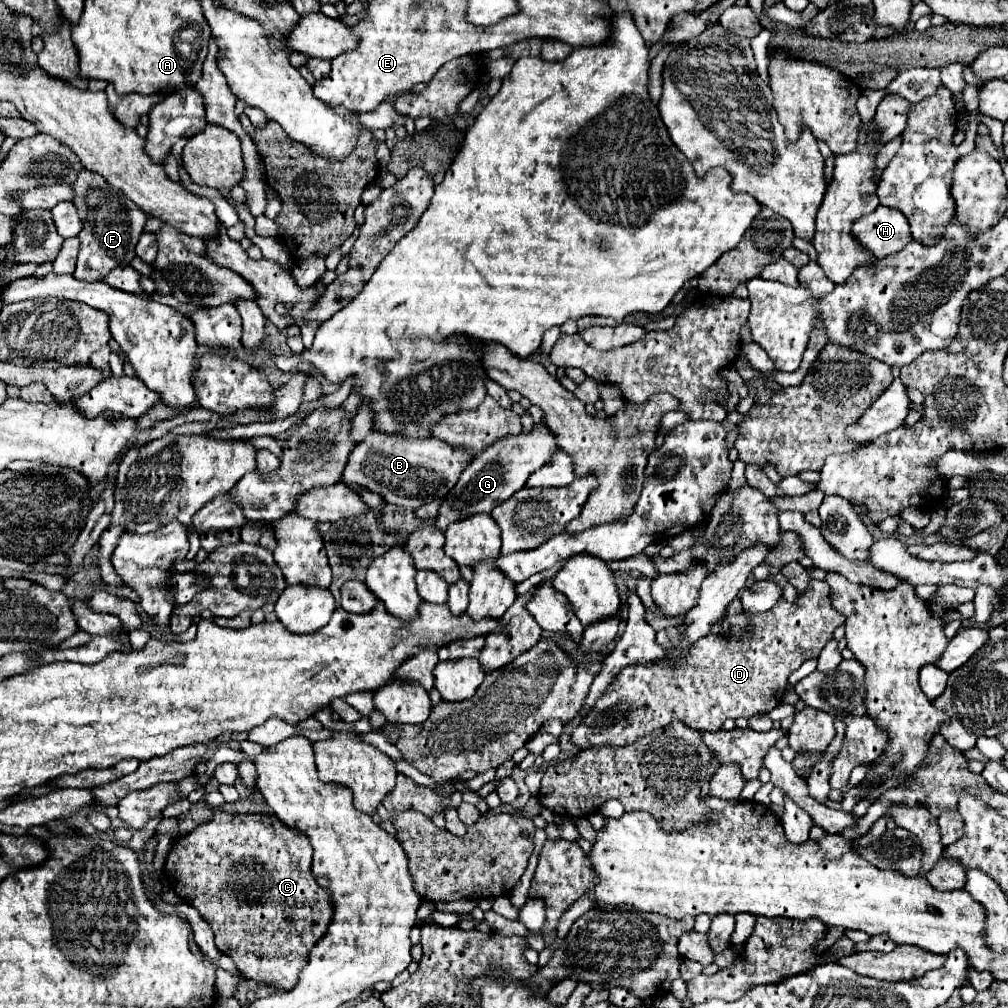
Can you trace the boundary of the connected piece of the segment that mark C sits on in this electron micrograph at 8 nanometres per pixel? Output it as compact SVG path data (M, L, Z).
M212 811L212 819L198 825L184 837L174 839L166 855L164 875L174 893L196 907L202 919L212 927L220 953L232 957L242 977L276 989L292 989L308 961L310 949L324 937L334 915L332 899L310 873L312 849L306 837L286 829L274 815L230 815Z

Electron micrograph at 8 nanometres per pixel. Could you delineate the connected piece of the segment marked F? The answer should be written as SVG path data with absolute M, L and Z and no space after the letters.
M82 169L78 173L78 179L74 185L74 205L78 209L78 215L84 223L84 229L80 231L80 253L74 277L80 281L104 281L104 277L122 265L130 265L136 257L134 247L144 231L146 213L138 209L126 195L122 195L118 189L106 183L104 177L98 177L94 171Z

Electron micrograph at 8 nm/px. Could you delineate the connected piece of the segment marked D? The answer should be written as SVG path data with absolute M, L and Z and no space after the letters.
M810 581L810 587L798 595L796 603L778 601L774 609L758 615L748 615L752 619L750 629L746 629L746 637L732 641L718 635L702 637L702 641L696 641L690 647L690 653L686 659L682 659L682 665L668 669L660 663L648 661L642 665L628 665L618 675L616 681L610 683L608 691L596 701L596 705L590 709L586 717L570 731L570 741L578 749L588 747L602 747L602 745L628 745L634 743L638 737L670 725L674 719L684 721L688 727L698 731L718 731L720 725L730 719L750 719L758 713L770 713L774 707L780 705L786 683L792 671L796 671L806 659L816 659L818 653L824 649L824 645L832 639L834 629L840 627L846 617L838 613L832 607L830 601L830 587L826 581Z

